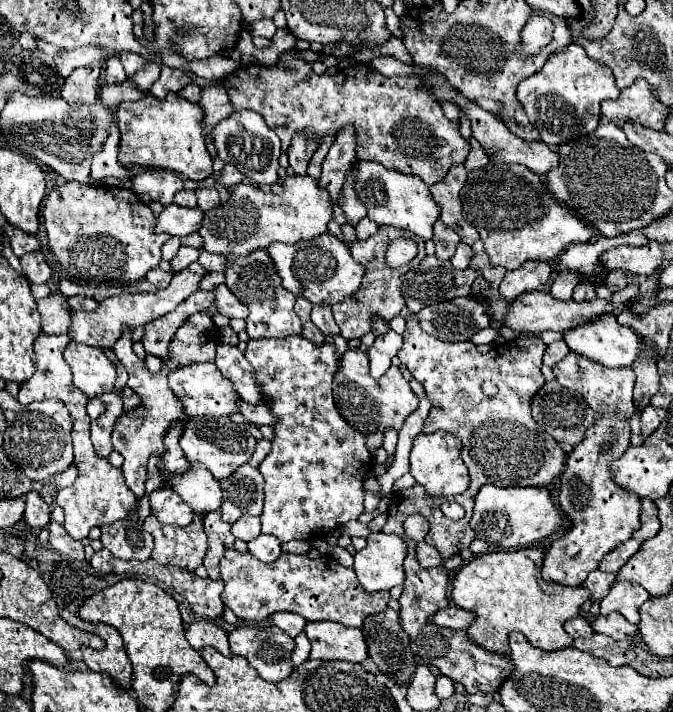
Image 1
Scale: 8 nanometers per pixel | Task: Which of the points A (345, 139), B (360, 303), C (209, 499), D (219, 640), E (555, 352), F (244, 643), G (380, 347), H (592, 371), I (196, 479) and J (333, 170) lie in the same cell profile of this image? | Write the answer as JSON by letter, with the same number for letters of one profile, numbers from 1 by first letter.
{"A":1,"B":2,"C":3,"D":4,"E":5,"F":6,"G":7,"H":8,"I":3,"J":1}

